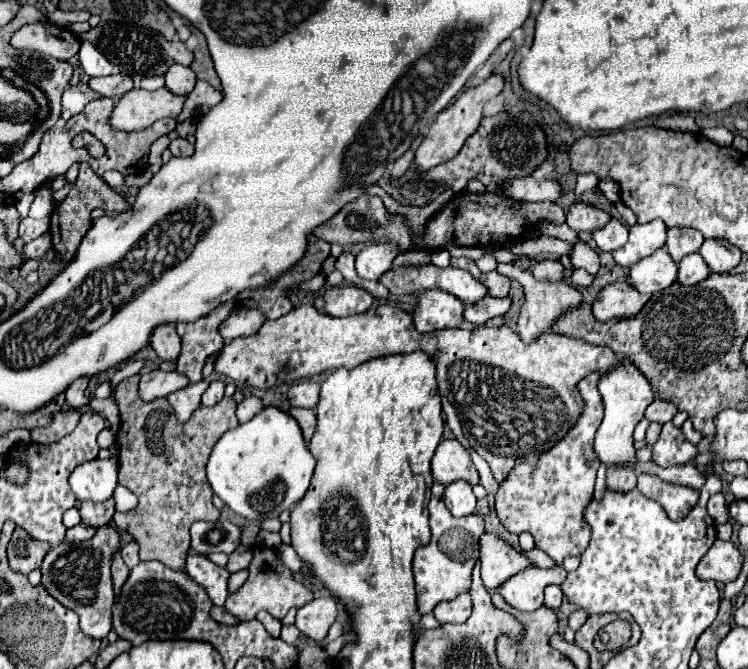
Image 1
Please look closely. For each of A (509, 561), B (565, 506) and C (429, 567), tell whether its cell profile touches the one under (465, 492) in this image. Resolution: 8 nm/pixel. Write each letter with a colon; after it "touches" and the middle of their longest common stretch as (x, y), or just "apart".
A: apart
B: apart
C: touches (451, 513)

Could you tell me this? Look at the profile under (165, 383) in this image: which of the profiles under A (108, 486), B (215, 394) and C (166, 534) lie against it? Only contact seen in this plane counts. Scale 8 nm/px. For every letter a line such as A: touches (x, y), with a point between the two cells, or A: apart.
A: apart
B: apart
C: touches (141, 397)

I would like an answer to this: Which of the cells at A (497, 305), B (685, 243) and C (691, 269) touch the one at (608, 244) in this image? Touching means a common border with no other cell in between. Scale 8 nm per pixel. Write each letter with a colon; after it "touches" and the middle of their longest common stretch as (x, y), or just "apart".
A: apart
B: apart
C: apart

